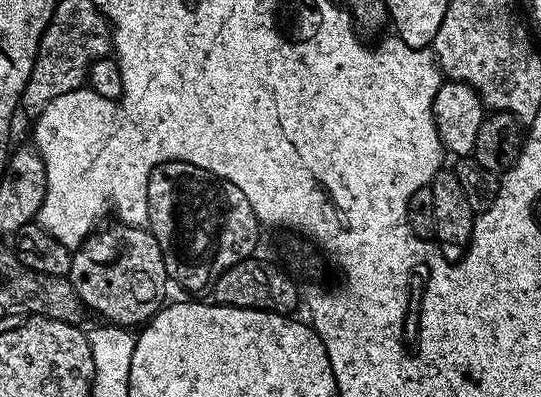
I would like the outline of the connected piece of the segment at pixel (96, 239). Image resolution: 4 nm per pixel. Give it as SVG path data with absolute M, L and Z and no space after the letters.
M139 225L114 226L88 235L72 254L69 278L88 312L104 315L108 324L135 329L146 324L164 306L169 276L161 249L150 230L142 231Z

